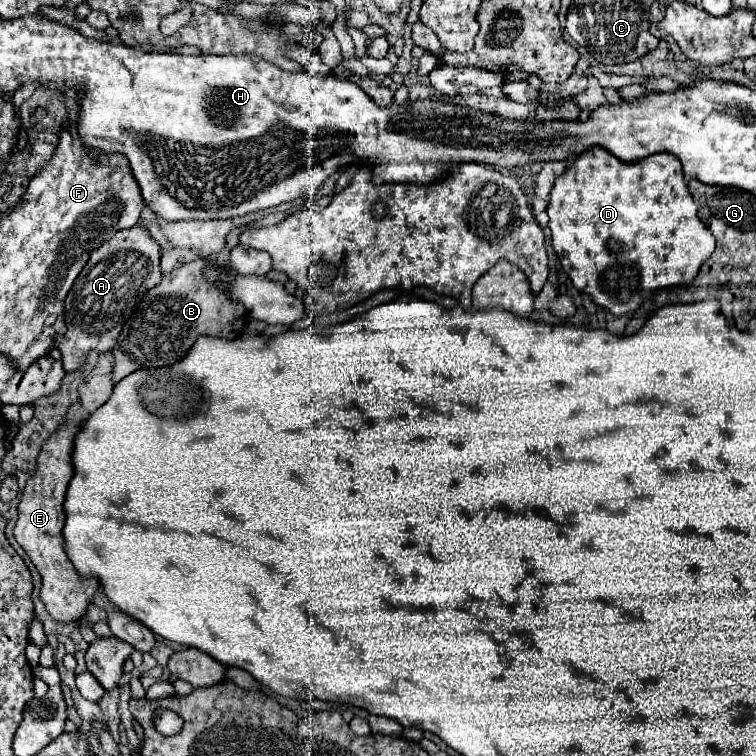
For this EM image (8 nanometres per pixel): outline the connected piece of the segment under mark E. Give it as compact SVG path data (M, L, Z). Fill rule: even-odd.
M60 426L56 434L44 444L40 456L38 456L38 468L36 474L26 482L22 500L18 504L18 522L14 528L14 538L16 542L26 550L28 558L36 566L36 570L42 576L42 590L40 590L40 600L44 602L48 614L62 622L78 622L80 618L86 616L88 606L92 604L100 584L94 578L80 578L74 564L70 562L66 550L64 550L64 536L62 536L62 526L64 526L64 496L68 482L72 478L72 442L76 436L78 428L76 426ZM80 580L80 586L78 586Z

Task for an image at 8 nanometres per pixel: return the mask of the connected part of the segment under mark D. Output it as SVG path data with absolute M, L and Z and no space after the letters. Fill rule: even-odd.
M590 148L588 152L580 154L554 182L554 188L550 192L550 204L548 204L548 216L550 216L550 222L548 222L548 228L550 228L550 238L552 238L552 248L564 268L564 272L570 276L572 284L576 290L580 292L586 292L592 296L592 300L606 308L608 312L616 314L616 316L622 316L622 314L630 314L630 312L636 312L642 302L646 298L650 298L656 290L660 288L668 288L668 286L678 286L678 284L690 284L696 274L700 272L700 266L712 256L714 252L714 236L710 234L710 230L698 220L696 216L696 204L692 200L692 194L688 190L688 184L684 180L684 172L682 172L682 164L676 156L668 154L668 152L660 152L660 154L652 154L644 160L638 160L638 162L622 162L618 160L616 156L612 156L608 150L604 148Z

